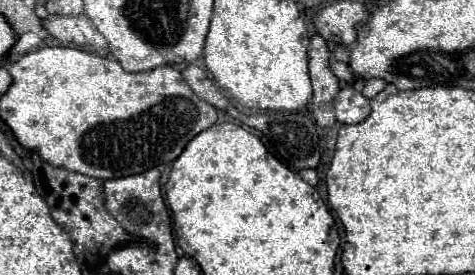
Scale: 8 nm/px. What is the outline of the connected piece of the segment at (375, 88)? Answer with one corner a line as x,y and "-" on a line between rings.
371,79
365,83
362,93
368,99
372,99
384,90
386,85
387,83
382,79

